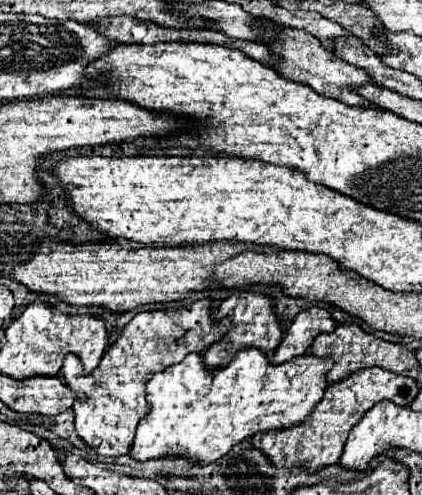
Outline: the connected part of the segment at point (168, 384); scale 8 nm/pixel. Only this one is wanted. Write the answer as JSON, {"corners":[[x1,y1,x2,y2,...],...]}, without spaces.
{"corners":[[242,349,228,367,208,371,204,367,202,355,192,353,184,357,182,363,176,363,164,369,162,373,156,373,146,383,146,401,150,403,152,409,148,417,142,419,142,423,138,425,130,455,140,463,162,457,184,457,198,465,214,463,222,459,234,445,238,445,248,437,254,437,256,433,282,431,304,423,326,391,328,371,330,359,324,357,318,359,306,353,284,365,270,365,268,357,258,349]]}

